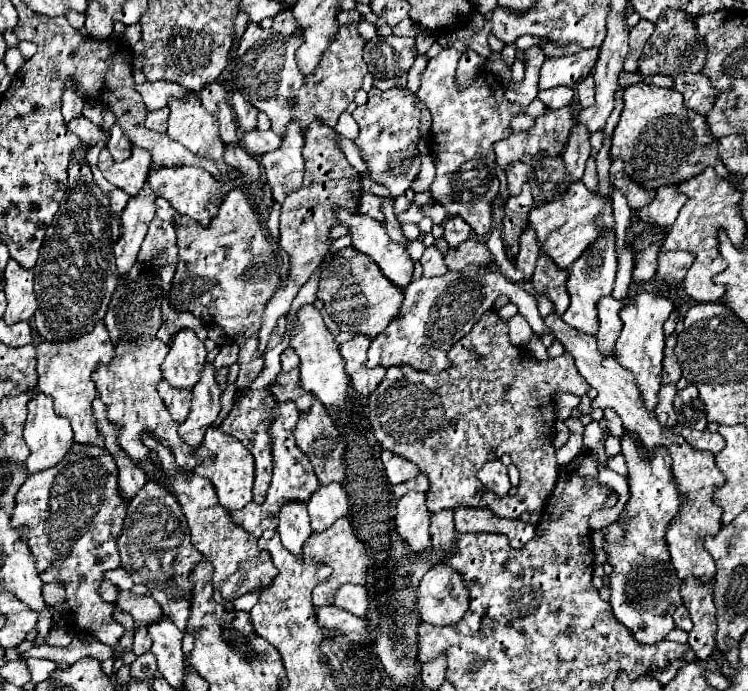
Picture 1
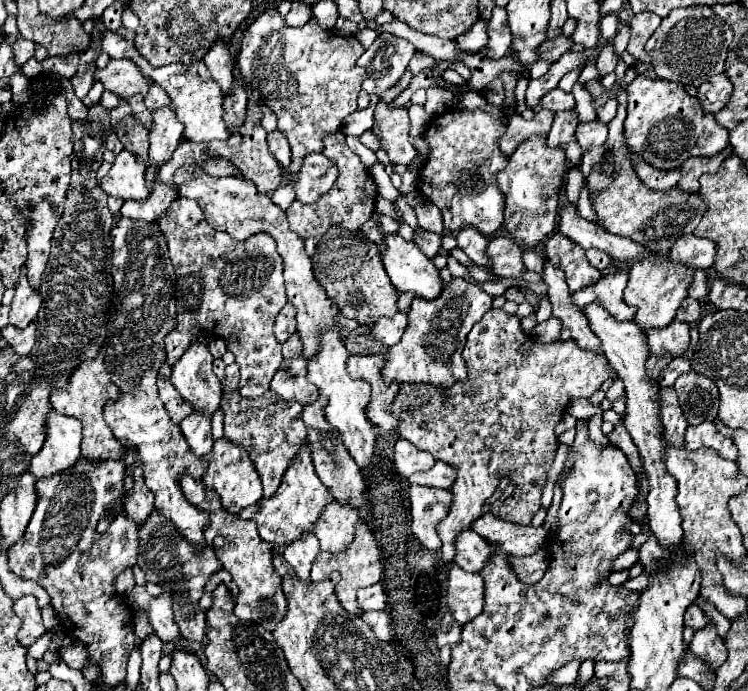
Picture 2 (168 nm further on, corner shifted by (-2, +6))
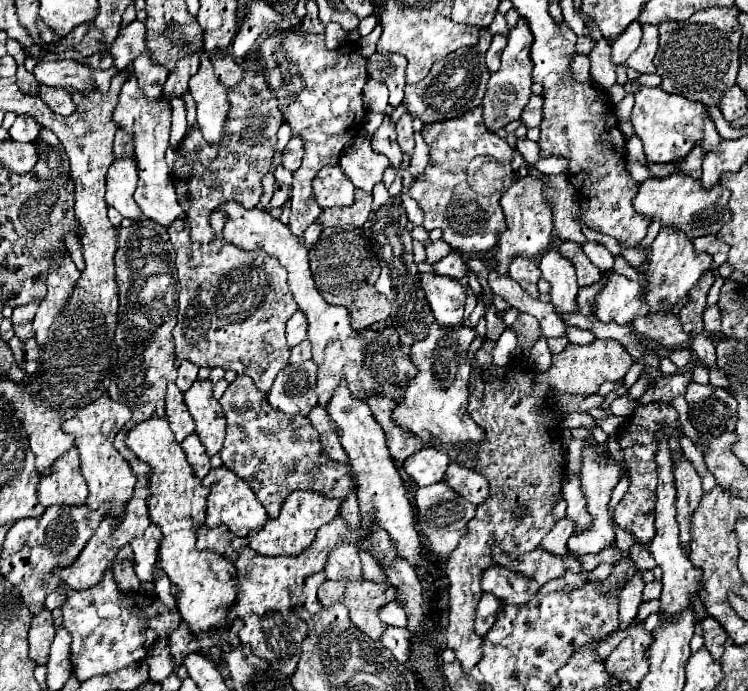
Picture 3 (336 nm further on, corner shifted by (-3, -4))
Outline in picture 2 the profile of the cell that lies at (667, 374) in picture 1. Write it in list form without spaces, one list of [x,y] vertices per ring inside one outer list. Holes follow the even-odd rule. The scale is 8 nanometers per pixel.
[[[673,319],[665,329],[649,329],[649,347],[653,355],[673,355],[683,357],[689,345],[689,325]]]

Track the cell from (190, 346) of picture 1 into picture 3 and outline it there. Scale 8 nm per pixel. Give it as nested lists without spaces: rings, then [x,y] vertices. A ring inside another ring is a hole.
[[[210,379],[194,381],[188,391],[184,391],[184,403],[196,423],[196,433],[206,447],[208,455],[214,455],[222,447],[226,419],[218,399],[212,393],[214,383]]]

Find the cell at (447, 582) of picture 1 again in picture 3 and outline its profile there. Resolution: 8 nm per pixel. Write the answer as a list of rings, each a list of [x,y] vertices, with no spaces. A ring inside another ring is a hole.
[[[482,593],[480,595],[480,601],[476,605],[476,619],[474,619],[474,631],[482,637],[486,635],[486,631],[494,625],[494,619],[496,619],[496,613],[498,613],[498,607],[500,607],[500,599],[490,595],[490,593]]]

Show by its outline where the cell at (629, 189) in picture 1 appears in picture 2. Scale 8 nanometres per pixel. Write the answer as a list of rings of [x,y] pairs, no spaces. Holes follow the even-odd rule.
[[[633,159],[633,167],[639,175],[639,179],[655,189],[655,191],[667,191],[673,189],[677,185],[677,179],[681,179],[681,169],[671,169],[671,171],[661,171],[661,169],[653,169],[647,161],[643,159]]]

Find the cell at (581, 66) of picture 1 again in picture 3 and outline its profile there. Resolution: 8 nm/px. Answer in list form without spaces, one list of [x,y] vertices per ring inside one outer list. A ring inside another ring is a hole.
[[[532,97],[522,111],[522,123],[526,127],[538,127],[542,123],[542,105],[544,97]]]

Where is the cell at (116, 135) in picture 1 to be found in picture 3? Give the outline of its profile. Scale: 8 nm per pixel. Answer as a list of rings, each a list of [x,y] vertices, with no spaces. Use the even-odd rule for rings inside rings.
[[[130,77],[120,89],[120,99],[114,109],[114,123],[120,127],[120,131],[132,135],[134,159],[138,165],[138,187],[134,199],[140,205],[142,213],[164,227],[170,225],[174,219],[184,217],[186,213],[182,211],[182,205],[176,197],[176,187],[172,183],[170,169],[164,159],[164,153],[168,149],[168,135],[170,135],[168,103],[162,103],[160,99],[158,103],[150,103],[146,97],[142,97],[142,91],[138,91],[138,83],[134,83],[134,77]]]

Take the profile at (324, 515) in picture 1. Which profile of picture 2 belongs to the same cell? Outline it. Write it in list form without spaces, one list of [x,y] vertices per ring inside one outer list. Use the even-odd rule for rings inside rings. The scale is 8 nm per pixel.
[[[333,501],[325,507],[321,519],[317,521],[313,533],[321,543],[321,551],[341,553],[347,545],[353,543],[355,525],[359,521],[359,513],[347,505]]]

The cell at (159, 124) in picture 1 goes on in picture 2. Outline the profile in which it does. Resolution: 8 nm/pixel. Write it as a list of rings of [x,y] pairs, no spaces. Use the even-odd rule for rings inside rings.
[[[151,83],[149,91],[145,93],[145,105],[149,111],[155,111],[155,109],[161,109],[165,105],[169,105],[169,95],[161,89],[161,85],[157,83]]]

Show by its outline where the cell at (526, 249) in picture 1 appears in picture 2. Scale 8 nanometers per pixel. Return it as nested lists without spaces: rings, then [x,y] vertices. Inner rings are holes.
[[[529,139],[511,155],[509,165],[497,173],[497,183],[507,197],[507,231],[527,247],[537,247],[551,237],[557,225],[559,195],[565,183],[565,153],[561,149],[549,149],[545,139]]]

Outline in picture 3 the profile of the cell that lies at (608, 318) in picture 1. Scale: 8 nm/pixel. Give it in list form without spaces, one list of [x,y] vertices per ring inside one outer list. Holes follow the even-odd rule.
[[[612,273],[596,297],[596,319],[602,323],[630,325],[636,317],[646,315],[646,307],[638,303],[638,283],[620,273]]]

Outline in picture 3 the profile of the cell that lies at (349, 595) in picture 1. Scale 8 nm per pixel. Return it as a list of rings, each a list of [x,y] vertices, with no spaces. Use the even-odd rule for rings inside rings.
[[[390,601],[388,605],[378,609],[378,617],[386,623],[386,625],[394,625],[394,627],[406,627],[406,613],[402,611],[398,601]]]

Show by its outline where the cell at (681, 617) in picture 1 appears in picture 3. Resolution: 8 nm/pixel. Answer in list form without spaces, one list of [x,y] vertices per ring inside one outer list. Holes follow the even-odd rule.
[[[706,617],[700,621],[700,627],[702,627],[702,637],[704,637],[704,647],[716,657],[720,659],[722,657],[722,651],[724,651],[724,645],[728,641],[728,635],[726,631],[722,629],[722,625],[712,619],[712,617]]]

